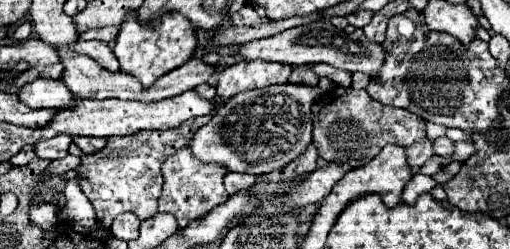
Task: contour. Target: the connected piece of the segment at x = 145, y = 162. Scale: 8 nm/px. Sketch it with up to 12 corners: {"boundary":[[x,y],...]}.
{"boundary":[[206,120],[108,138],[82,156],[80,190],[100,224],[154,216],[160,164]]}

